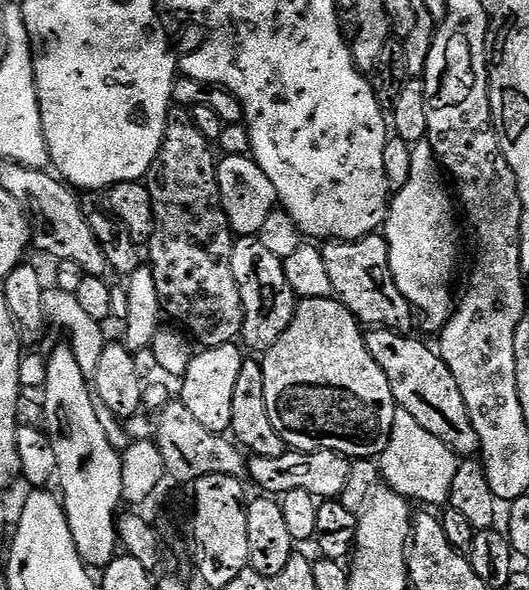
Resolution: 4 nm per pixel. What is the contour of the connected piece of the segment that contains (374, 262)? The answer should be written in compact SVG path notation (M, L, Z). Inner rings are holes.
M381 233L367 234L354 242L331 241L321 247L324 268L332 276L332 288L339 302L354 312L354 317L374 324L378 314L411 313L412 307L400 292L390 271L390 245Z

